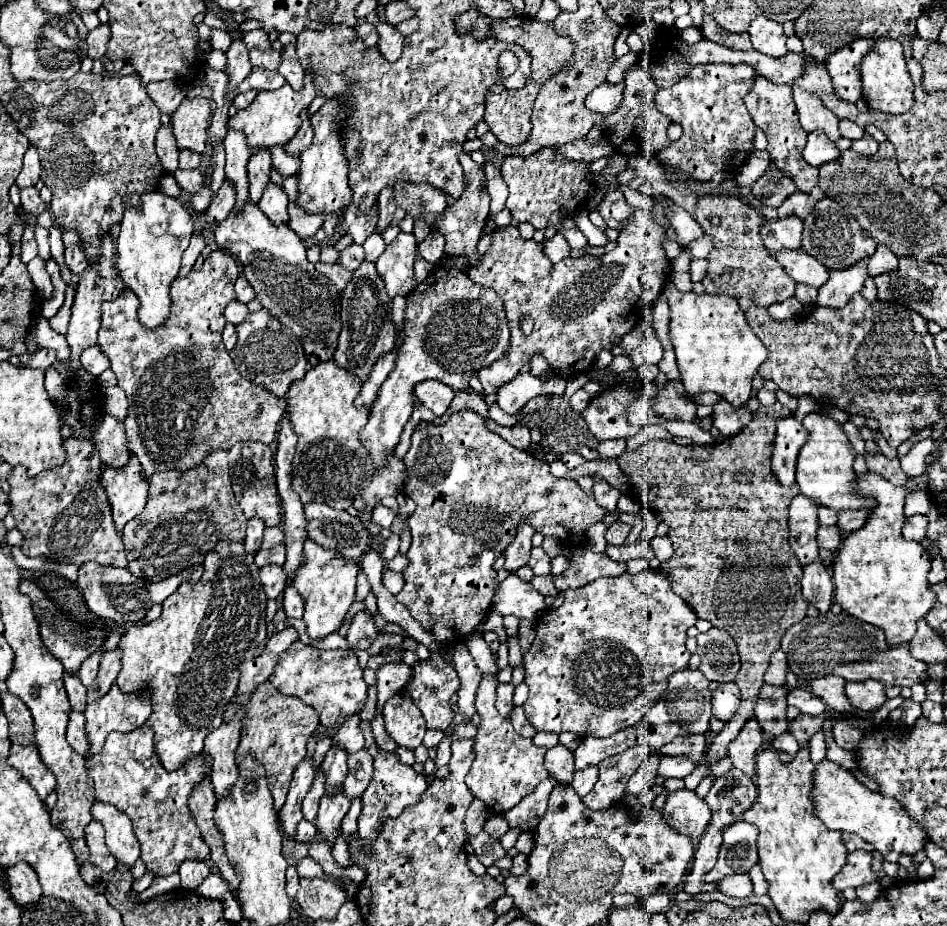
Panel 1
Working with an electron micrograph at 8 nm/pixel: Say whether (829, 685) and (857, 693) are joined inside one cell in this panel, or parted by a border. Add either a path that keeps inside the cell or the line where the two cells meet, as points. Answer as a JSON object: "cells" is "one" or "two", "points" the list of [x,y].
{"cells":"two","points":[[847,681],[845,685],[845,693],[848,697],[848,700],[852,703],[853,708]]}

